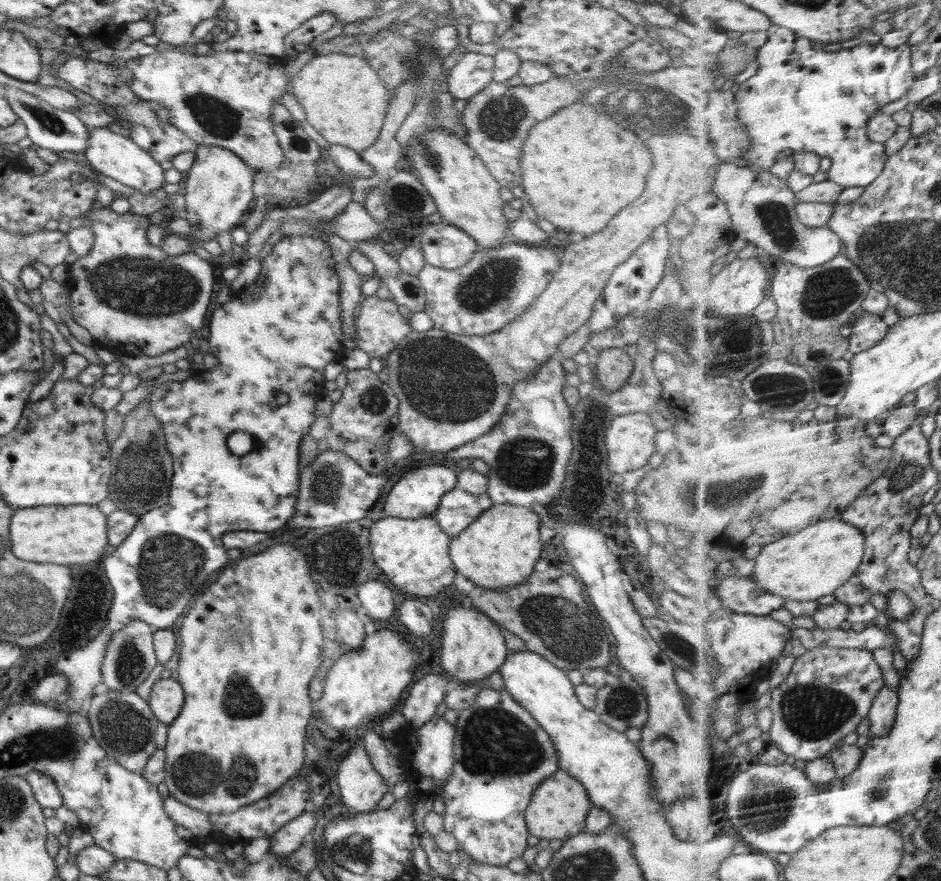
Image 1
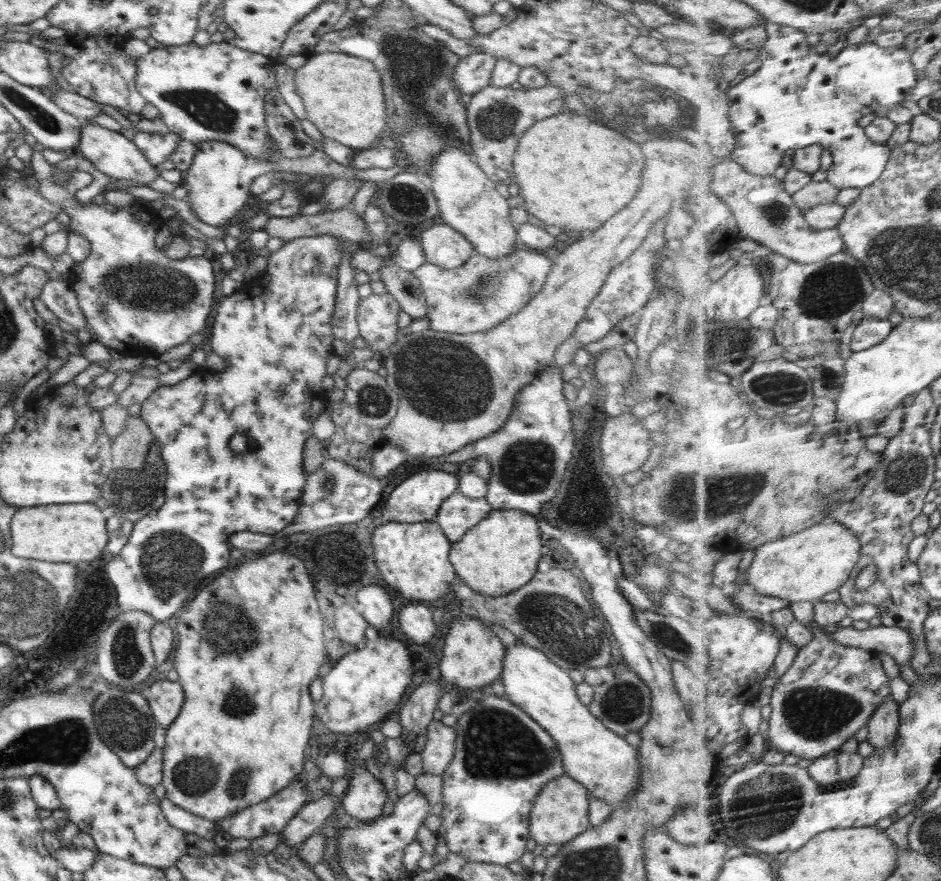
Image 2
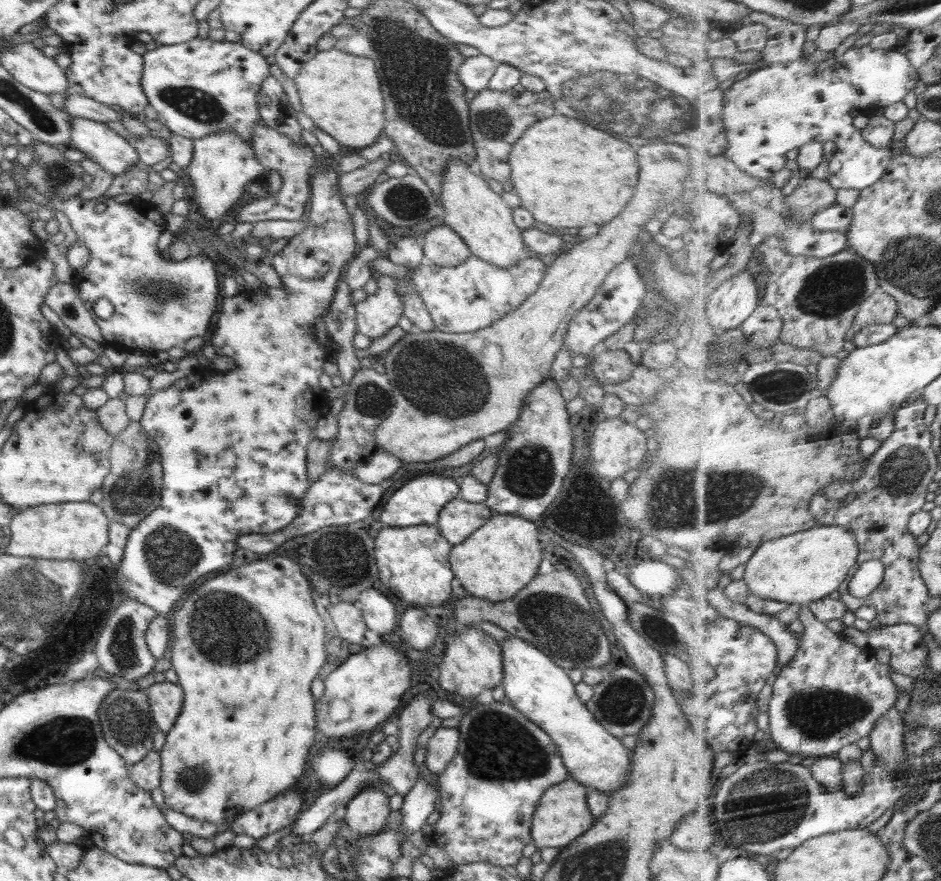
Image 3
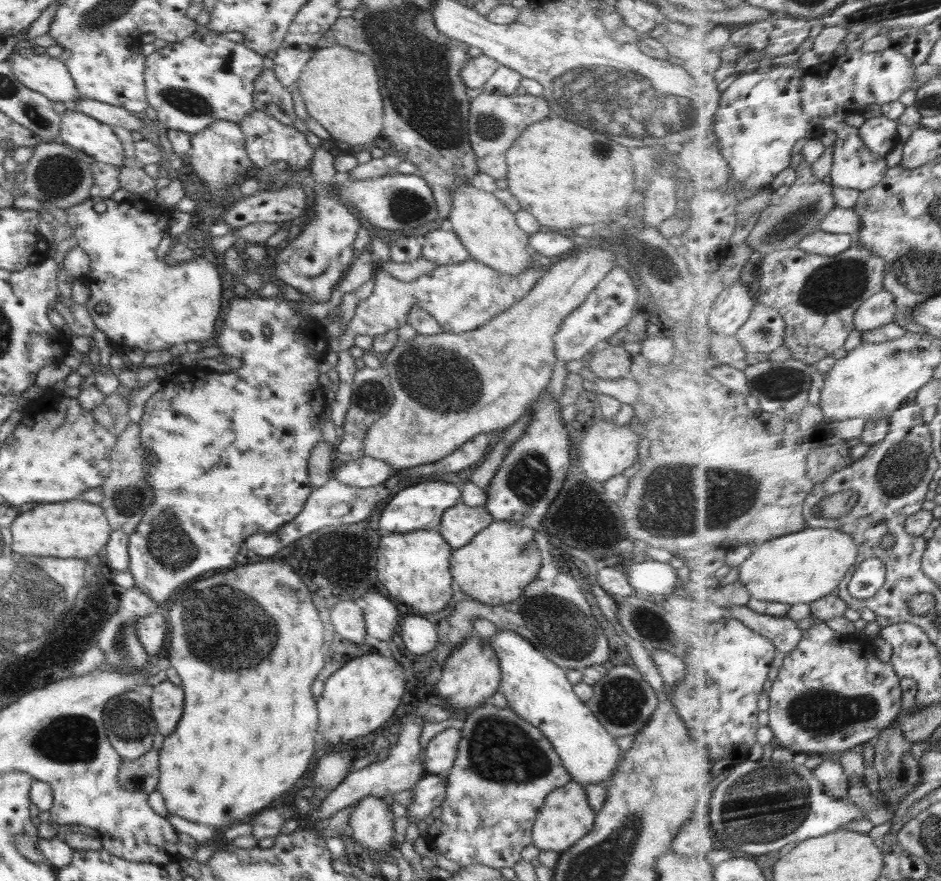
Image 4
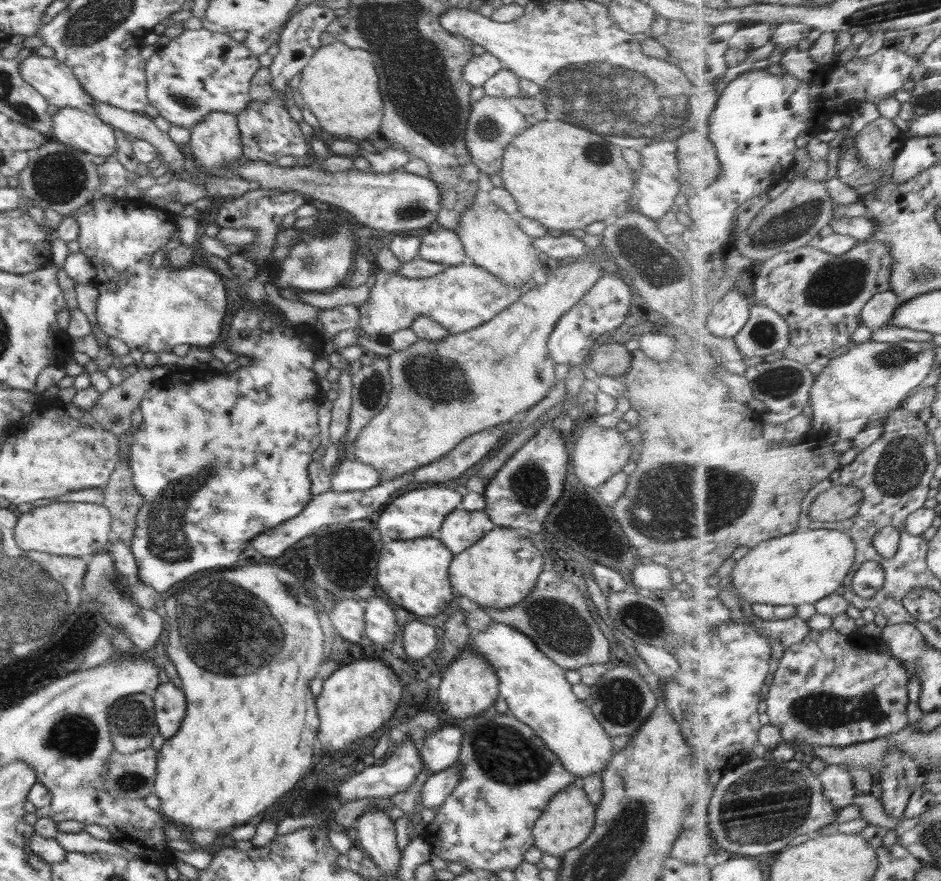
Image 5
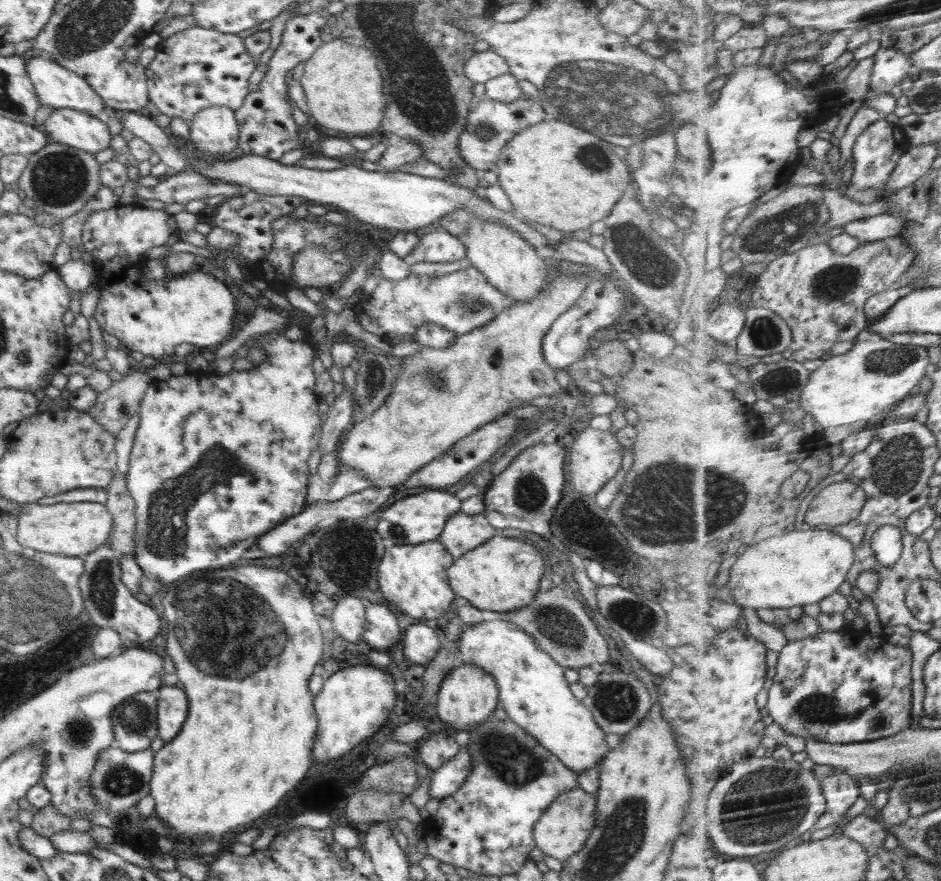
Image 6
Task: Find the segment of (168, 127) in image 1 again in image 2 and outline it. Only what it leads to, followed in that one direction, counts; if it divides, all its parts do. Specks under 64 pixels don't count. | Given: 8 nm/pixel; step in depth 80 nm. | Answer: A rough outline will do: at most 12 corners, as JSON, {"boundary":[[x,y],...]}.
{"boundary":[[136,132],[133,143],[153,165],[170,160],[179,143],[175,132]]}

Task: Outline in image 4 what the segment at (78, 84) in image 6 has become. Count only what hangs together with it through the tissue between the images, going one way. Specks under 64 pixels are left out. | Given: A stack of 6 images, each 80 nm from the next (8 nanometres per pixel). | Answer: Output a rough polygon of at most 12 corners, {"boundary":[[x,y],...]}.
{"boundary":[[24,48],[8,61],[24,86],[52,102],[81,98],[59,59]]}

